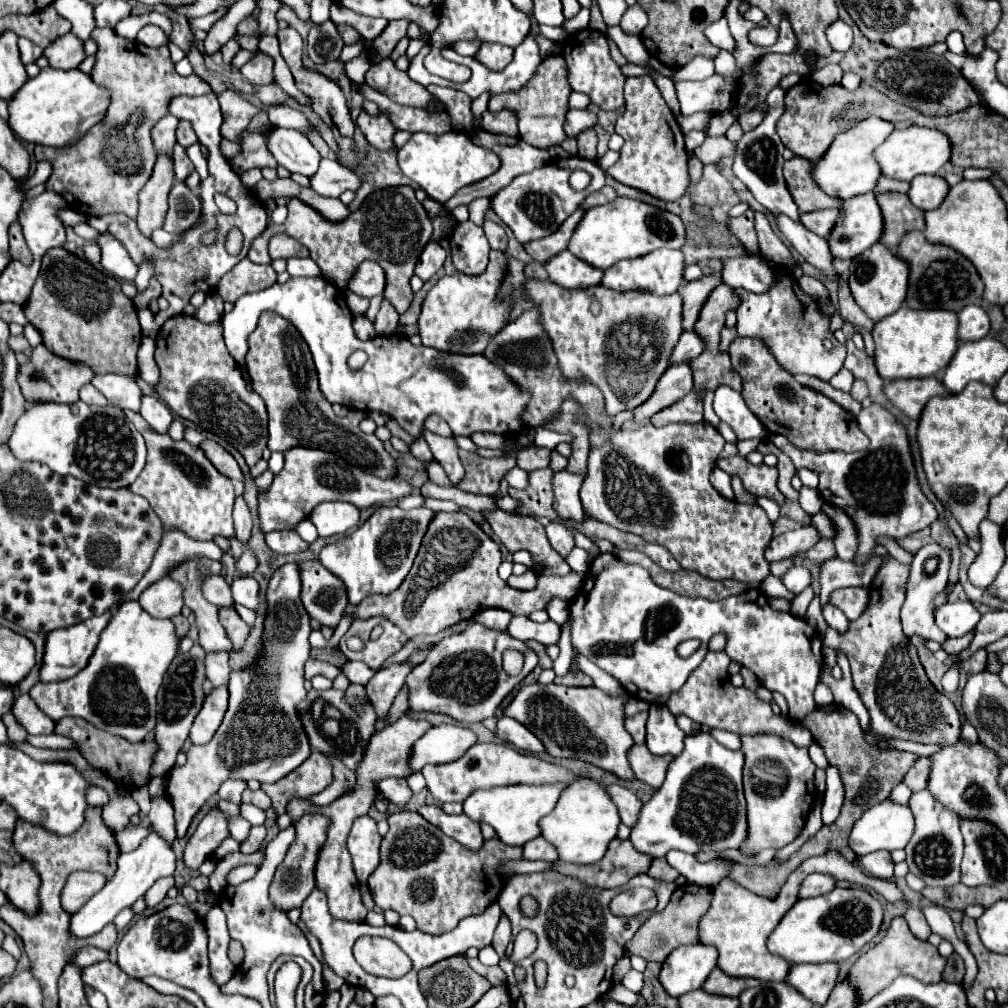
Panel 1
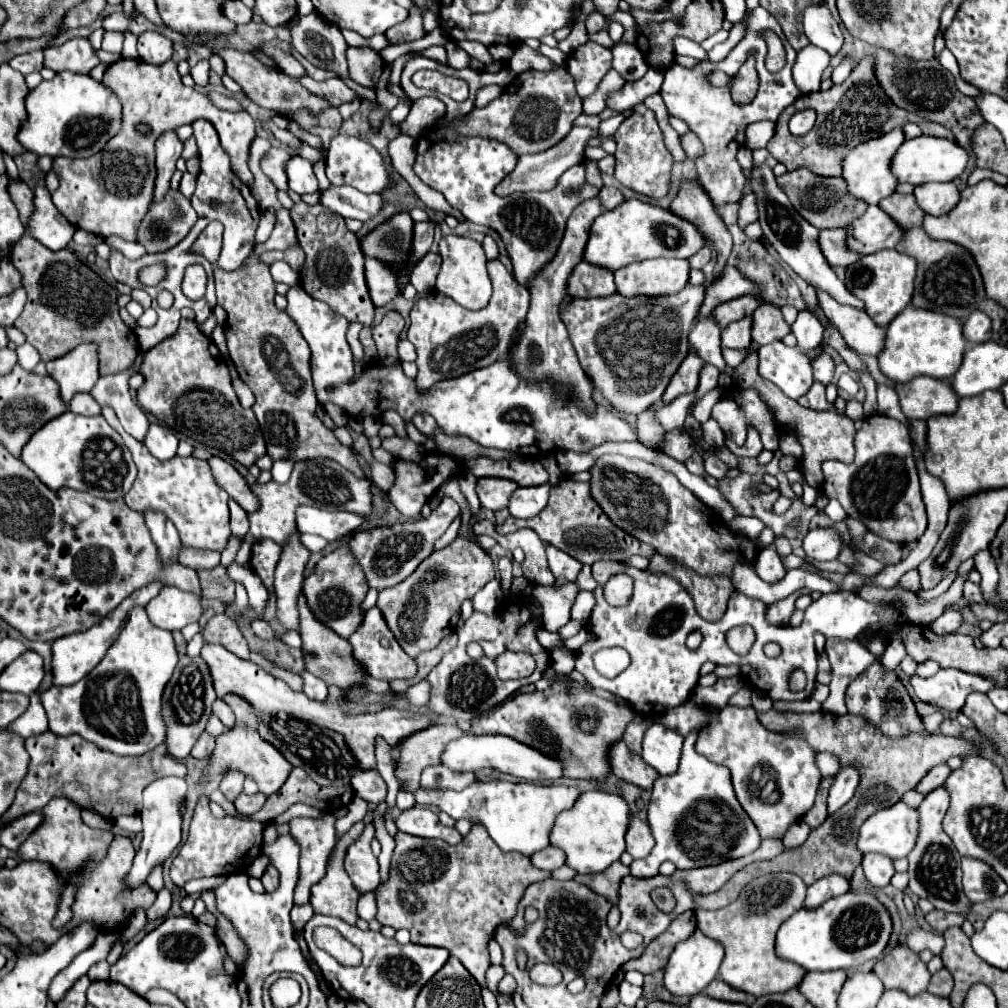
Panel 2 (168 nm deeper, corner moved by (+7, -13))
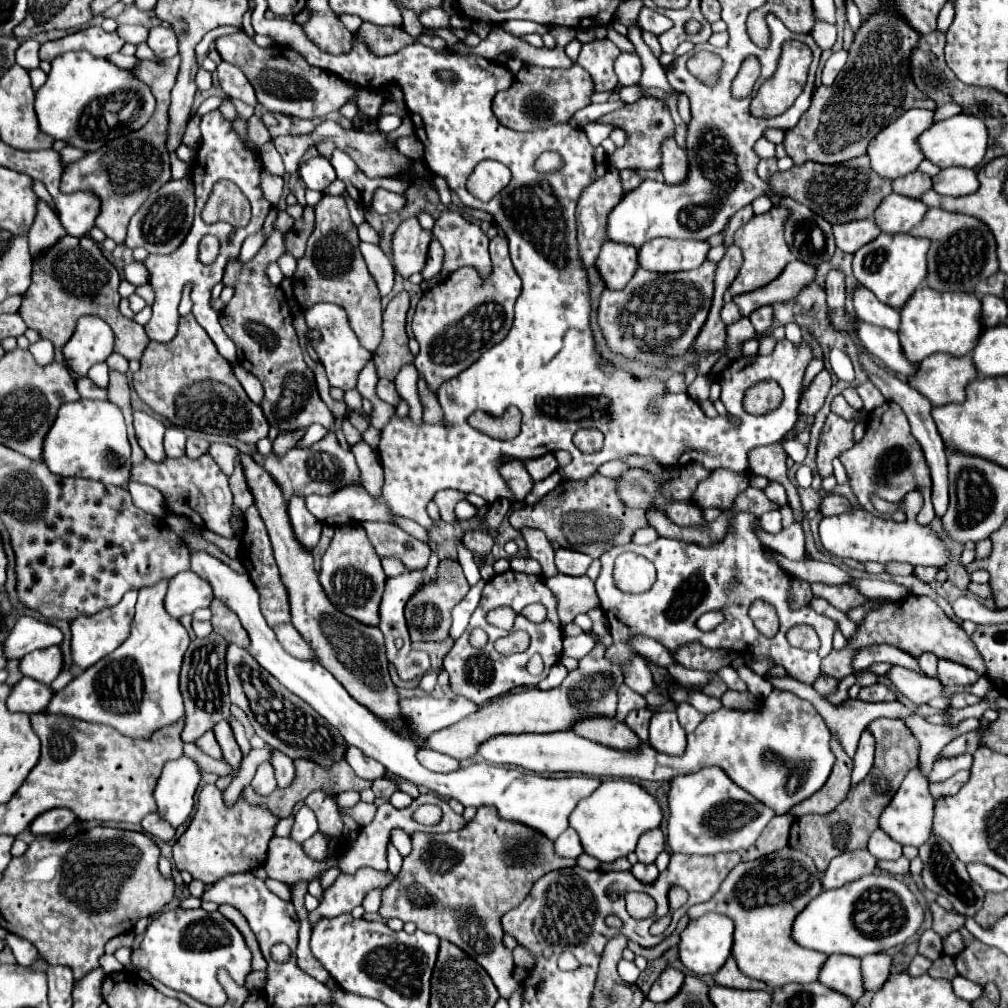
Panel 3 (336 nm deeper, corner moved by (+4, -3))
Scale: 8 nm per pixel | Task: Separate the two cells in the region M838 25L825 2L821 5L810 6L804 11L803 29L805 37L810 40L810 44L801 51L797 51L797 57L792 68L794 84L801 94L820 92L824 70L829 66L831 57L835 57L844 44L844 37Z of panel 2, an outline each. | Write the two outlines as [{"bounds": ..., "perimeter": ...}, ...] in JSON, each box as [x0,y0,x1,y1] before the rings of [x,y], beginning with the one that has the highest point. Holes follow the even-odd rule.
[{"bounds":[803,2,844,57],"perimeter":[[[823,2],[806,8],[803,13],[803,29],[810,44],[823,49],[828,56],[835,57],[844,44],[844,37],[829,7]]]},{"bounds":[792,44,830,94],"perimeter":[[[812,44],[797,51],[792,73],[794,84],[801,94],[820,92],[822,75],[829,66],[830,59],[828,53]]]}]

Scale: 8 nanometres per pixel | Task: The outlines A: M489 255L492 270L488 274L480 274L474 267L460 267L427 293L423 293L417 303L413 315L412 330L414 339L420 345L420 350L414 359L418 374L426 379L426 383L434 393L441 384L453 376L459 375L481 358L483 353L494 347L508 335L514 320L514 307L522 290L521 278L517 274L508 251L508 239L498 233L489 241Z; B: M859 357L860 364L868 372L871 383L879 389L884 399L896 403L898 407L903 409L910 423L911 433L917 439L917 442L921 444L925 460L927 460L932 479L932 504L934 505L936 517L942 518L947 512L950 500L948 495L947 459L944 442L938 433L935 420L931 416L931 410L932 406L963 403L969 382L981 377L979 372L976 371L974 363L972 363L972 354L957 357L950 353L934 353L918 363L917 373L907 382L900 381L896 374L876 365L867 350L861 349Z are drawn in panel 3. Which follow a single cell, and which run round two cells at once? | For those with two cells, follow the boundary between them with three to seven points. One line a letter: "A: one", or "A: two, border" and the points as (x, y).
A: one
B: two, border (907, 382), (914, 386), (932, 405)

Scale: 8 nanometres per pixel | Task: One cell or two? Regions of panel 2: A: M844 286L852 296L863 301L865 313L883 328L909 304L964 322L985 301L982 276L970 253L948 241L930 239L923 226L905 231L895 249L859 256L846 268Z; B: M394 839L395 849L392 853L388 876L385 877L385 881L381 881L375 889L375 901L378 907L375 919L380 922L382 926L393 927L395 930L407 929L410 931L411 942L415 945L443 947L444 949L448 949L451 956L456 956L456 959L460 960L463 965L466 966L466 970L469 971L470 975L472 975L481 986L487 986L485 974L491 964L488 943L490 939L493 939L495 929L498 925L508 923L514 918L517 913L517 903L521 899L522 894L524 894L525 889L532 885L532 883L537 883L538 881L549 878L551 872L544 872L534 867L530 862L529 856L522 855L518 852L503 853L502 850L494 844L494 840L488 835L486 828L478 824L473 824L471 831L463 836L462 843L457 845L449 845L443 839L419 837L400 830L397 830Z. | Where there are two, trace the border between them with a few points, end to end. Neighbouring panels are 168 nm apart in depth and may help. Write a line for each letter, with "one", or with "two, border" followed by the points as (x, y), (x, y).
A: two, border (895, 248), (911, 256), (916, 263), (911, 303)
B: one

